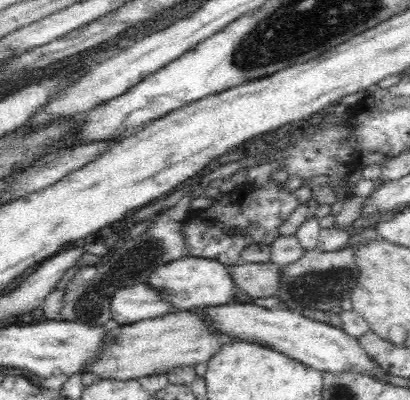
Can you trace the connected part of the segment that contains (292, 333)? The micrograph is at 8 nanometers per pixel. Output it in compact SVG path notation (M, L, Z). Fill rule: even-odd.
M235 302L202 307L199 312L203 312L221 332L229 334L232 338L264 344L278 352L283 352L293 360L299 360L314 370L322 373L341 373L342 371L366 373L366 375L372 375L390 384L386 379L387 370L366 354L366 351L360 346L359 339L348 336L342 328L312 320L304 316L302 312L292 312L284 308L266 308L254 303Z

